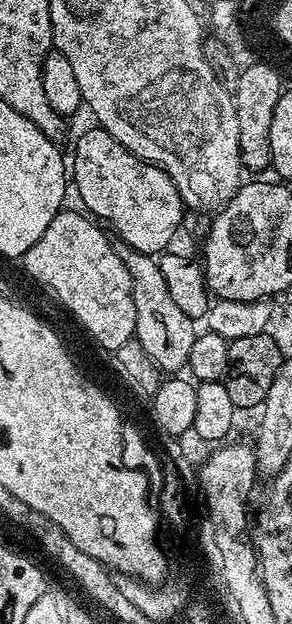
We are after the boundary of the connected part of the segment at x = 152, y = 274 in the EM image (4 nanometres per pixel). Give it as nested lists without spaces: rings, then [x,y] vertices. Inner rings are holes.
[[[117,241],[113,243],[115,253],[119,253],[119,261],[127,265],[127,273],[131,273],[131,298],[135,301],[135,338],[139,345],[151,357],[153,364],[165,373],[177,373],[189,362],[189,350],[199,334],[195,321],[175,305],[171,293],[163,277],[160,262],[147,253],[139,253],[127,244]]]

